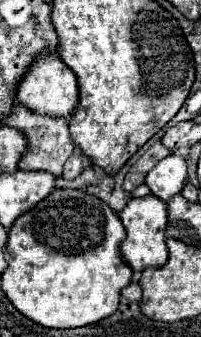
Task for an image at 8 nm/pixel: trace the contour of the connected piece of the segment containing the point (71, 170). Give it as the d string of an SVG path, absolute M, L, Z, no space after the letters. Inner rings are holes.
M74 152L70 158L68 158L68 162L64 164L64 178L66 180L74 180L76 176L80 176L80 172L82 172L82 154L80 152Z

